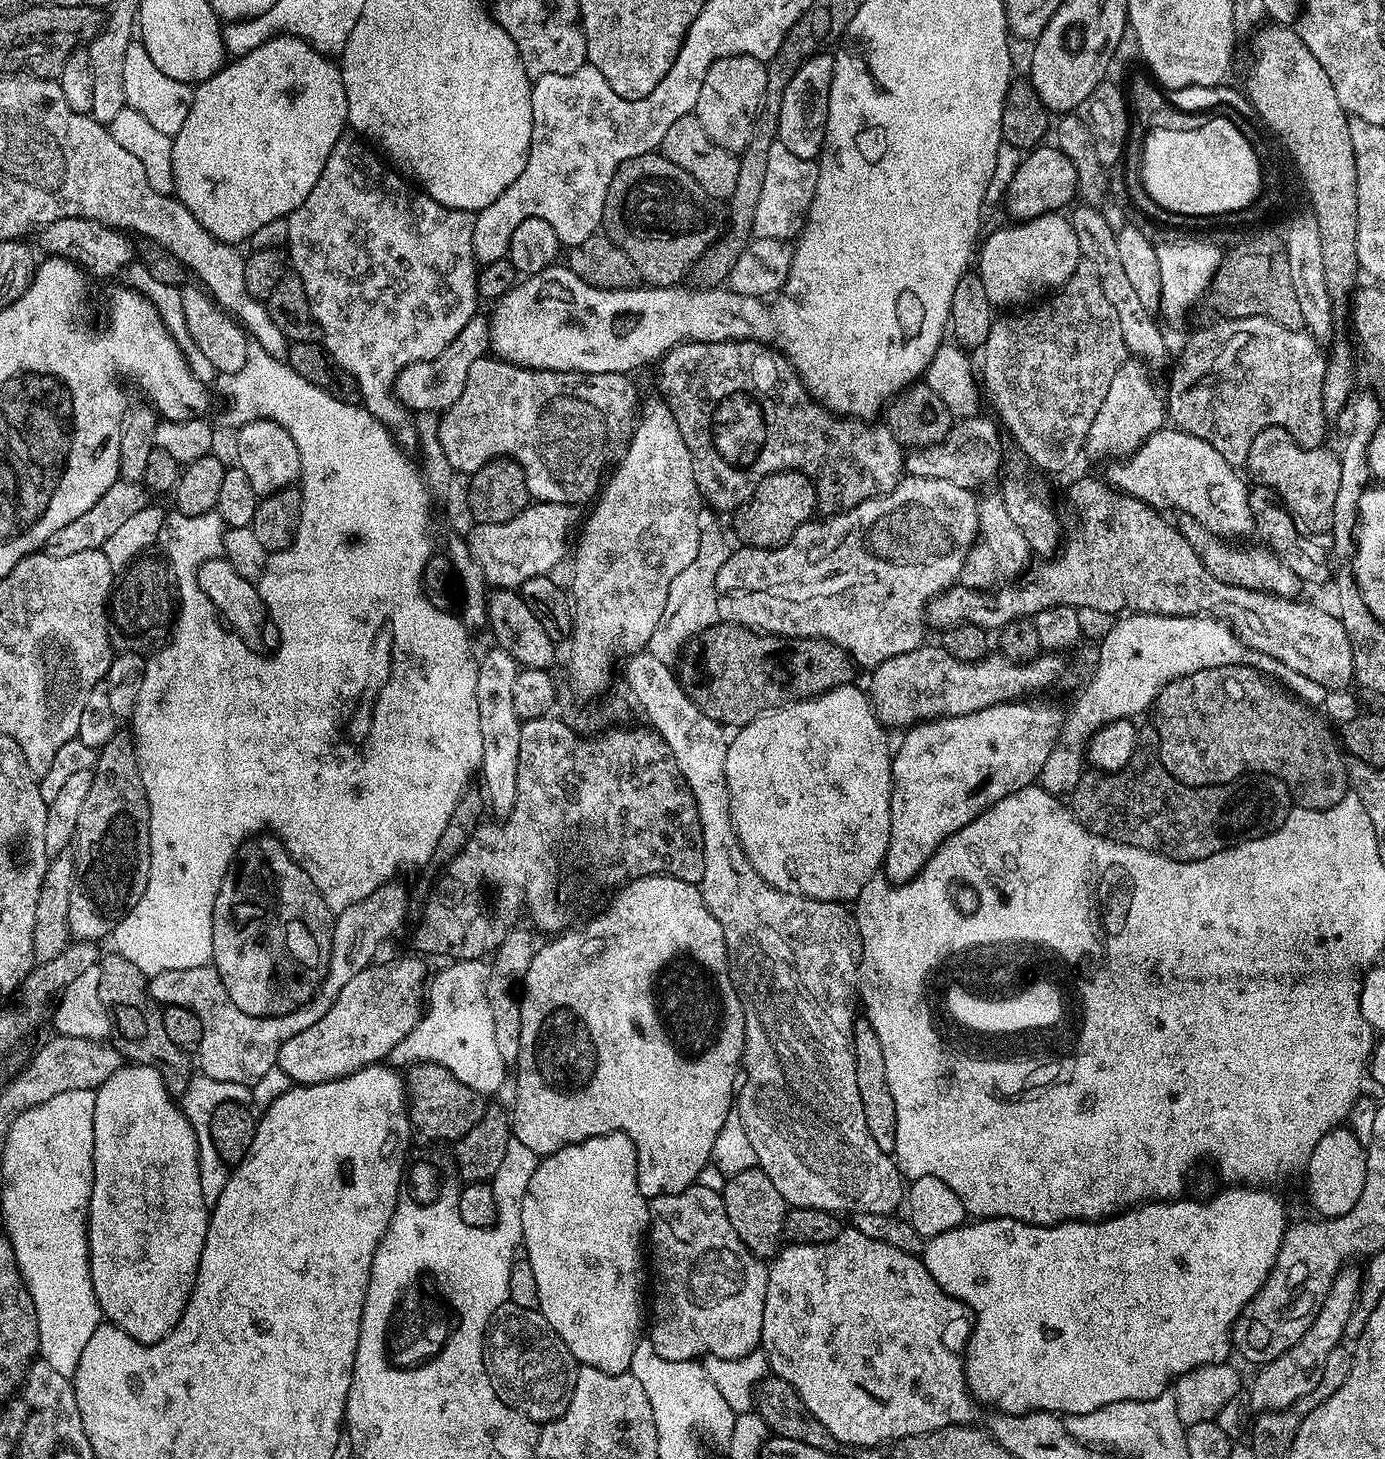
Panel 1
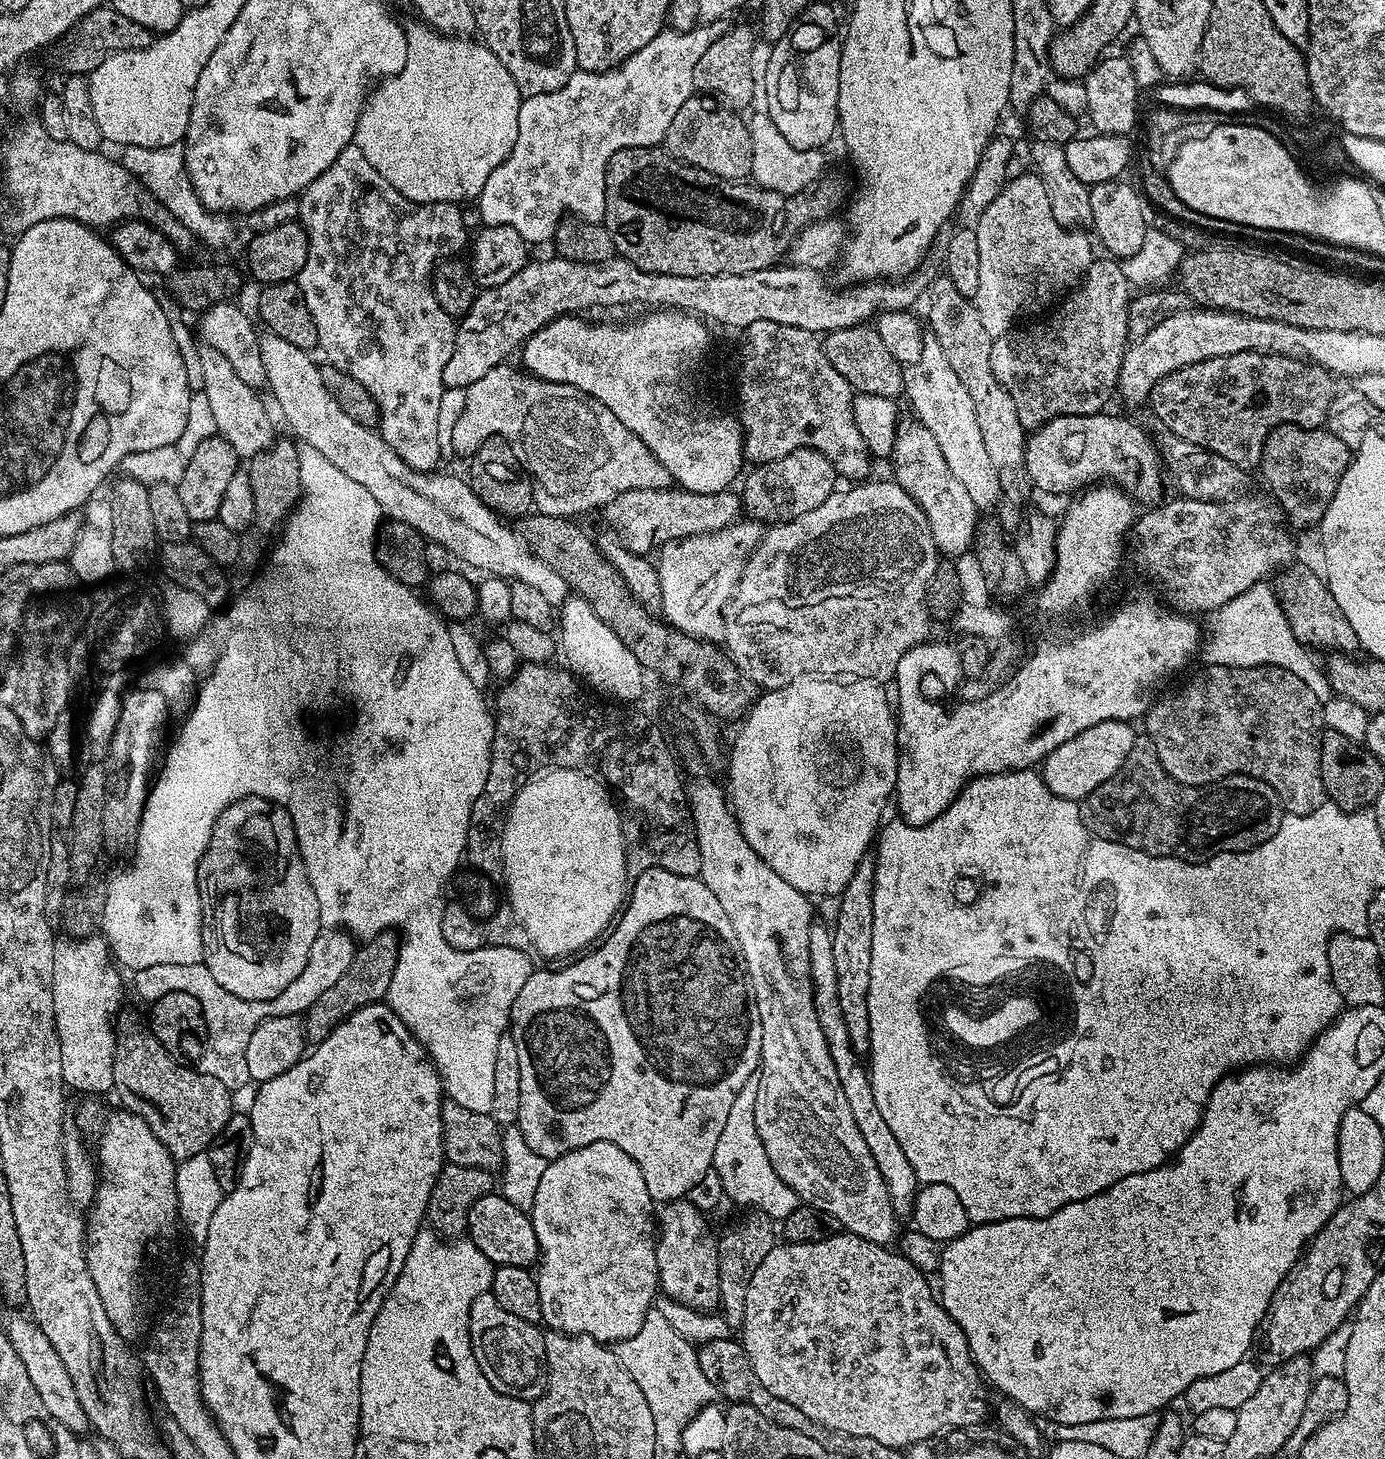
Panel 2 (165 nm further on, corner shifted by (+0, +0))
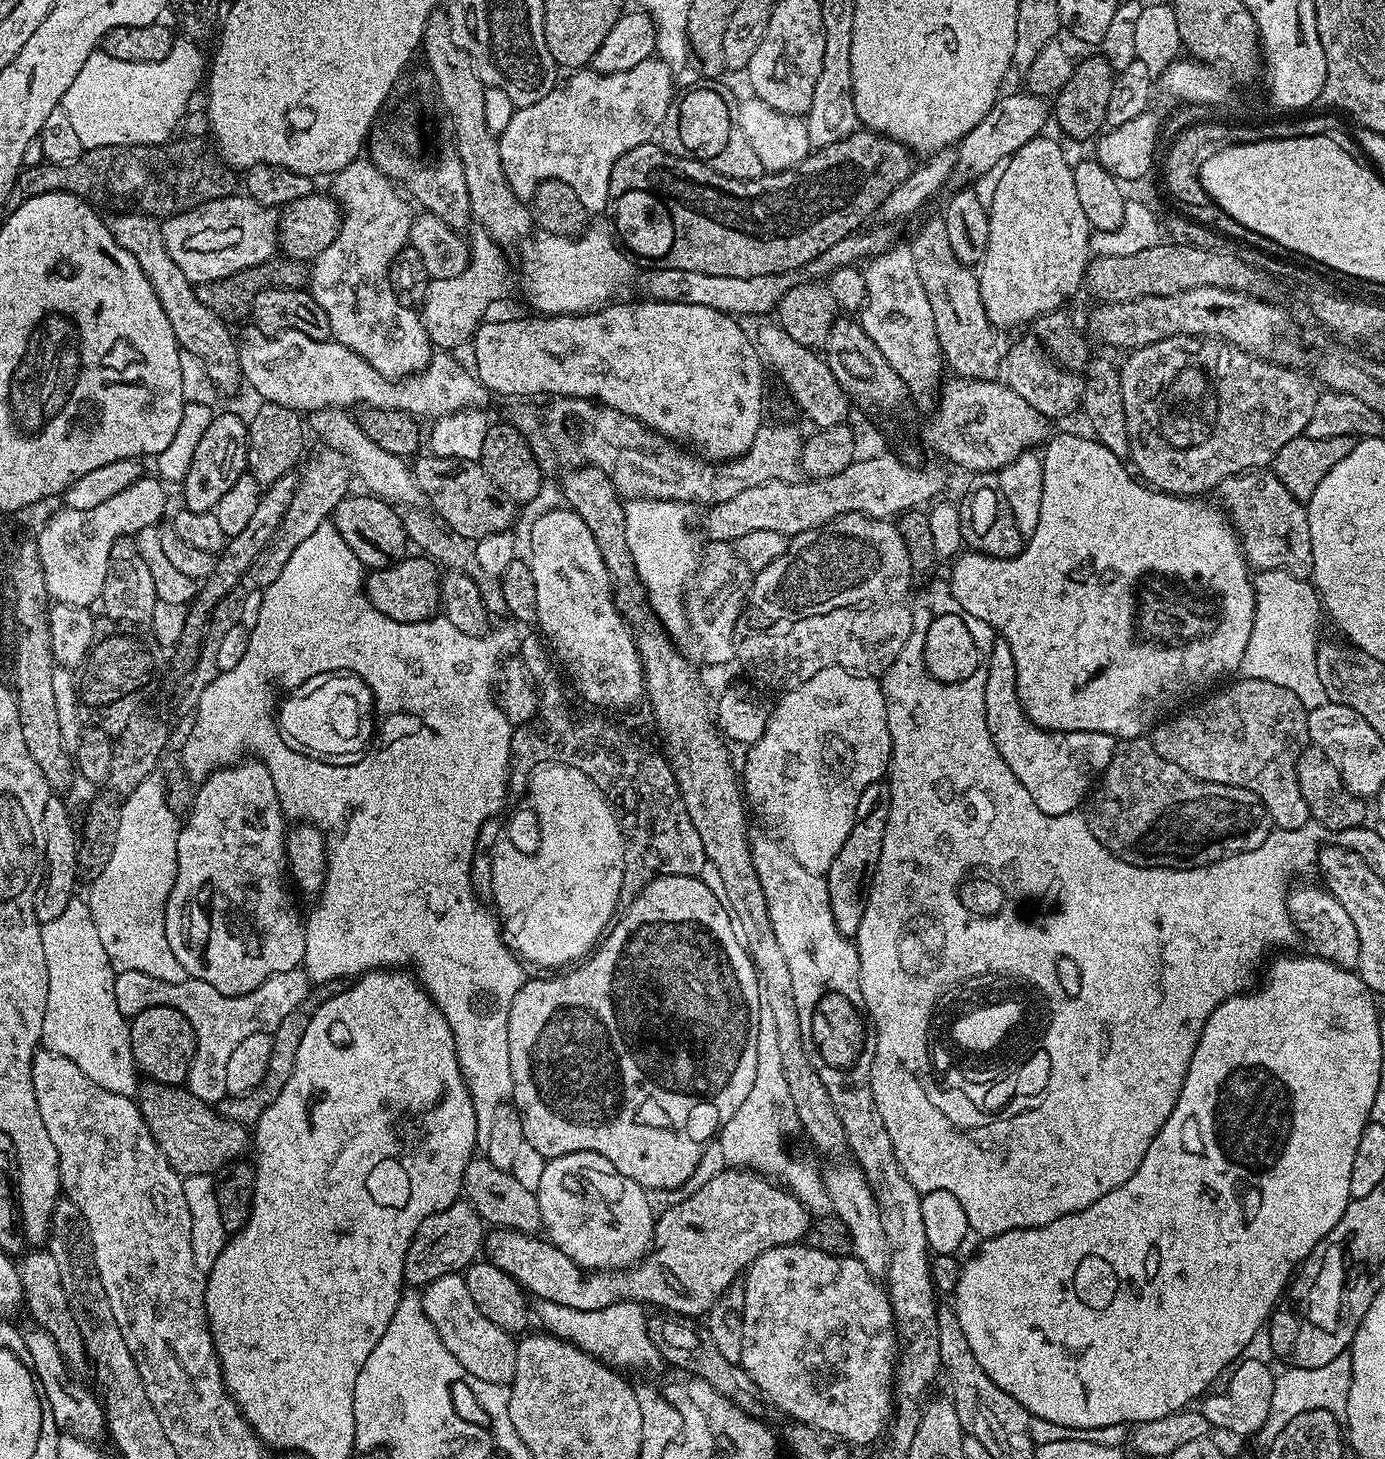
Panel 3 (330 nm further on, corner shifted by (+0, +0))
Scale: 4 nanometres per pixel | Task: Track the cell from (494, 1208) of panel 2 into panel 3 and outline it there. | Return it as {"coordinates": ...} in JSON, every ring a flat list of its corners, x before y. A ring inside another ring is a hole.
{"coordinates":[[731,1166,723,1169,717,1176,712,1176,697,1192,689,1194,685,1200,680,1200,677,1204,672,1204,664,1213,657,1215,654,1220,654,1231,652,1234,652,1247,647,1256,638,1264,632,1265,631,1268,623,1270,585,1270,576,1265,566,1254,562,1254,562,1250,558,1250,558,1246,547,1238,541,1238,531,1232,519,1232,518,1230,510,1230,509,1228,493,1227,487,1233,484,1241,483,1251,486,1253,487,1263,498,1266,498,1270,502,1270,506,1274,510,1274,510,1278,514,1278,523,1286,524,1291,529,1297,545,1300,549,1306,574,1306,574,1310,602,1310,608,1306,614,1306,620,1302,629,1301,634,1304,642,1304,651,1306,657,1304,658,1307,664,1308,665,1313,675,1314,678,1316,686,1316,689,1318,703,1317,710,1310,710,1306,714,1306,718,1302,718,1298,727,1290,731,1284,737,1283,741,1279,742,1273,747,1269,748,1265,753,1264,763,1252,771,1248,777,1248,783,1244,799,1244,808,1235,808,1225,810,1223,810,1214,802,1206,802,1202,798,1202,798,1198,793,1196,787,1187,781,1186,779,1183,773,1182,757,1172,749,1172,742,1168,734,1168]]}

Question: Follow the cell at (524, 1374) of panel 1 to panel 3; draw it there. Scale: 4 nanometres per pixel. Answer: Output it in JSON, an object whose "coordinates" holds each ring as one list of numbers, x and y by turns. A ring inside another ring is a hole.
{"coordinates":[[461,1273,446,1274,426,1285,422,1292,424,1309,430,1322,438,1330,446,1350,474,1374,474,1378,482,1378,482,1382,511,1385,516,1373,516,1345,513,1333,502,1330,474,1306,474,1298,470,1298,470,1290,466,1290,466,1282]]}

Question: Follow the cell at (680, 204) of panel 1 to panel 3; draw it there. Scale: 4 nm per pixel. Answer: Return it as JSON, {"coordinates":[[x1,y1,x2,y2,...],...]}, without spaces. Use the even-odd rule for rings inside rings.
{"coordinates":[[857,130,848,137,842,138,833,144,824,147,817,147,815,151,804,159,804,163,799,168,791,168,785,172,769,172,756,180,731,180,714,170,710,170,702,162,697,160,687,160,681,156,670,154,659,143,649,142,642,146,634,146,634,150,626,150,614,162,614,170,610,170,610,186,608,187,608,202,610,213,612,212,612,224,616,227,614,231,615,239,619,247,633,261,645,264,645,269,665,268,666,270,698,270,698,274,722,274,726,278,758,278,759,276,782,276,795,273,795,268,807,269,812,261,817,260,830,246,842,242,848,236,859,233,860,228,871,216,875,217,880,211,882,202,910,178,914,170,913,157,909,149,904,145,895,143,883,135,867,130]]}

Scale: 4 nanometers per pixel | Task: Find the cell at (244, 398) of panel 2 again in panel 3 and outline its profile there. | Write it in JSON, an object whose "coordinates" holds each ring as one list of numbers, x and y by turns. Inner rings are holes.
{"coordinates":[[130,210,121,216,109,219,107,225,112,237,138,262,143,273,146,274,150,286,154,286,154,294,162,302,166,311,166,318,174,329,177,345,185,352,189,352,199,360,203,372,219,390,232,390,240,384,241,374,239,345,235,335,228,330,229,325,218,318,212,310,207,309,198,301,195,285,182,273,174,263,174,258,166,254,166,242,162,242,161,221,157,217,145,215,139,210]]}

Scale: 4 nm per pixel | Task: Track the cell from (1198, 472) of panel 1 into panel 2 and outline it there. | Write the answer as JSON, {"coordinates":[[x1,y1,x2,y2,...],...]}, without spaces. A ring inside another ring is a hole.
{"coordinates":[[1105,410,1103,412,1095,412,1094,414,1086,414,1085,416,1055,416,1050,422,1043,424,1041,428,1035,429,1027,437,1024,449,1026,450,1026,470,1028,476,1031,478,1033,485,1037,489,1040,488,1044,492,1072,492,1077,490,1087,489,1089,486,1095,485,1097,482,1107,482,1109,484,1117,485,1124,489,1133,501,1140,502,1140,500,1152,500,1148,502,1156,502,1161,499,1160,496,1160,476,1162,480,1162,461,1160,459,1160,453,1154,443,1153,437,1147,436,1138,425,1132,421,1127,420,1124,416,1111,416,1111,411]]}

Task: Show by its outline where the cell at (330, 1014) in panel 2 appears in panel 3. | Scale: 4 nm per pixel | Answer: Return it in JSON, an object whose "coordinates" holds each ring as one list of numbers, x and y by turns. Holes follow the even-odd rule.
{"coordinates":[[332,984,313,987,309,991,308,997,293,1012,286,1014,286,1018,282,1018,282,1022,278,1022,276,1029,270,1033,272,1037,270,1062,264,1079,257,1088,250,1090,245,1096,233,1096,227,1102,221,1103,218,1108,221,1116,245,1126,252,1126,255,1125,258,1118,262,1118,262,1114,266,1110,270,1110,270,1106,274,1106,274,1098,278,1098,278,1094,282,1094,282,1086,286,1086,286,1082,290,1082,290,1074,294,1074,298,1046,302,1046,302,1034,306,1034,306,1026,310,1026,310,1018,316,1012,316,1008,322,1006,322,1002,326,1002,333,994]]}

